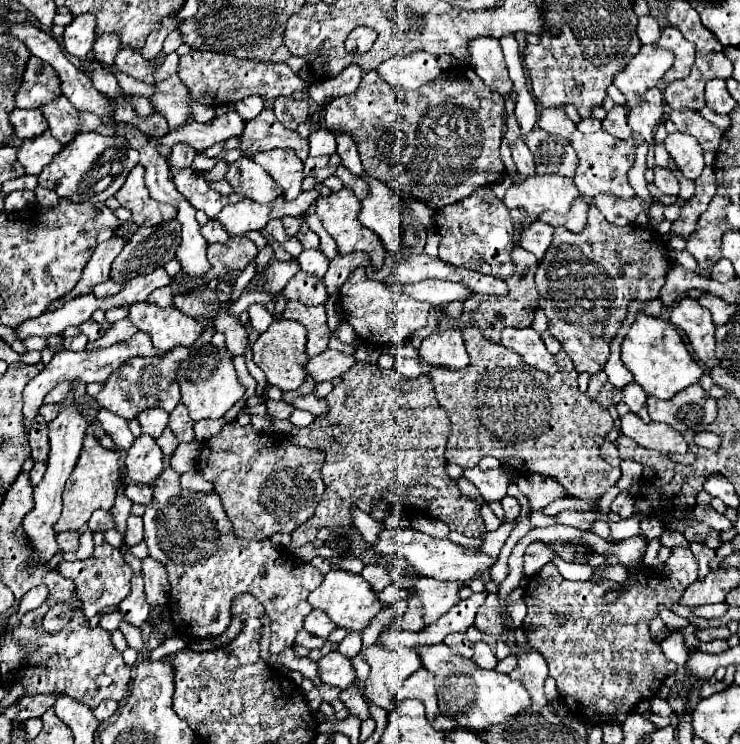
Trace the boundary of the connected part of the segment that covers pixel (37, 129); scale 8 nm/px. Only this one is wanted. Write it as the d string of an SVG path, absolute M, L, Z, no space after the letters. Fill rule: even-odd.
M15 108L9 116L15 134L21 140L31 140L35 136L41 136L47 130L47 120L41 110L19 110Z

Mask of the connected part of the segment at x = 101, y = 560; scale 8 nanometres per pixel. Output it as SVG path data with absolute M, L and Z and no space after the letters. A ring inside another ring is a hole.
M101 544L101 546L95 546L93 554L85 560L73 560L73 562L59 562L57 570L67 578L71 576L73 584L75 584L75 592L69 600L65 602L57 602L55 606L51 606L43 618L43 630L55 634L59 632L73 616L77 610L83 612L85 620L93 618L95 614L99 614L105 606L117 606L127 594L129 594L129 580L133 576L133 570L129 568L129 564L123 560L121 556L121 550L119 548L113 548L111 544Z

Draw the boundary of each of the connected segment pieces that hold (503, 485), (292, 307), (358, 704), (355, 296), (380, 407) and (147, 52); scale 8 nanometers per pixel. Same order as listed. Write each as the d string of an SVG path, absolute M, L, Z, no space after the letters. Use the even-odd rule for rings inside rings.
M479 466L465 470L465 478L473 482L479 492L483 492L483 500L487 502L499 502L507 494L507 484L509 484L509 472L503 466L493 468L493 470L481 470Z
M291 300L283 312L283 318L297 320L307 328L307 354L309 354L309 358L327 350L329 330L327 330L327 316L325 316L323 304L321 306L305 306L305 304Z
M355 682L351 688L347 688L347 690L343 690L343 692L341 692L341 700L345 702L345 706L347 706L349 714L353 714L353 716L359 716L361 720L369 718L369 710L367 710L367 704L365 704L363 696L359 694L357 682Z
M357 268L345 280L339 290L339 302L345 320L355 328L363 342L371 344L401 344L411 338L411 334L427 324L431 304L413 300L403 292L395 292L387 282L375 282L367 278L365 268Z
M359 362L341 376L341 382L325 400L329 404L329 416L325 416L329 430L321 430L321 418L315 418L307 428L293 428L289 434L289 440L293 444L321 448L325 452L325 464L321 470L325 494L307 524L301 524L291 532L287 550L295 550L307 542L313 542L317 528L321 526L351 526L351 504L357 504L363 512L369 512L373 500L387 500L393 508L393 514L399 518L413 518L413 514L435 518L455 530L461 528L461 534L469 538L479 538L485 532L479 504L465 498L459 492L457 482L451 480L445 472L445 446L451 434L451 424L445 408L441 408L441 404L435 400L435 392L431 390L427 374L411 380L395 368L385 370L377 364Z
M171 16L171 18L167 18L167 20L163 20L161 28L159 28L159 30L155 30L155 32L151 32L151 34L147 36L145 46L141 48L141 56L143 56L145 60L155 62L155 60L159 58L161 50L163 50L163 40L165 40L165 38L167 38L167 34L169 34L171 30L175 30L175 28L177 28L177 24L175 24L175 16Z

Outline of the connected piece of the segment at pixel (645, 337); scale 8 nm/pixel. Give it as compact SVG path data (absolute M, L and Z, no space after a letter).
M637 312L633 326L625 336L621 344L621 360L627 366L627 370L633 374L635 382L647 394L661 400L667 400L677 392L681 392L683 388L695 384L703 374L703 368L687 352L681 334L675 330L675 326L645 312Z

